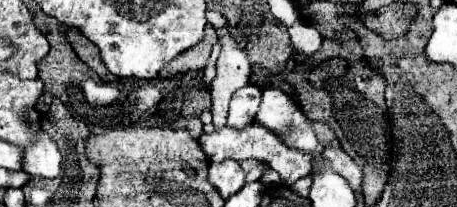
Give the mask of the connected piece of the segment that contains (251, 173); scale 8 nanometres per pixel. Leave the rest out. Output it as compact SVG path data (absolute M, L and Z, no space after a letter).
M244 160L244 162L240 162L240 166L242 166L244 174L246 174L246 184L260 180L260 176L262 176L262 172L264 172L264 168L266 168L266 166L264 166L262 162L258 162L258 160Z

